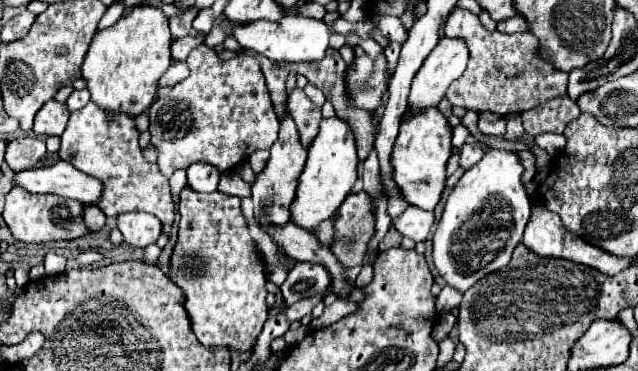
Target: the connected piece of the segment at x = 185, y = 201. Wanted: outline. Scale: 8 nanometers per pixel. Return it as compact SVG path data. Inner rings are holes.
M190 188L180 192L180 222L178 222L178 240L170 256L170 282L176 284L184 294L184 308L192 322L196 338L204 348L226 348L234 352L248 352L254 348L256 338L262 332L262 326L268 318L266 306L266 278L264 278L264 260L258 256L256 244L248 232L248 222L240 210L240 198L228 196L222 192L202 194Z

